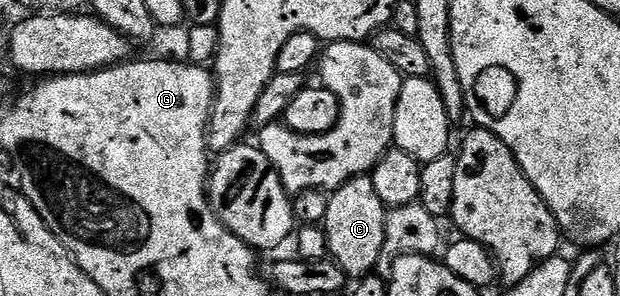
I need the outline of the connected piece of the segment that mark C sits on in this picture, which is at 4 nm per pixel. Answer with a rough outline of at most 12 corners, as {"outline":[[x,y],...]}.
{"outline":[[371,176],[331,190],[322,228],[345,278],[376,269],[386,206]]}

